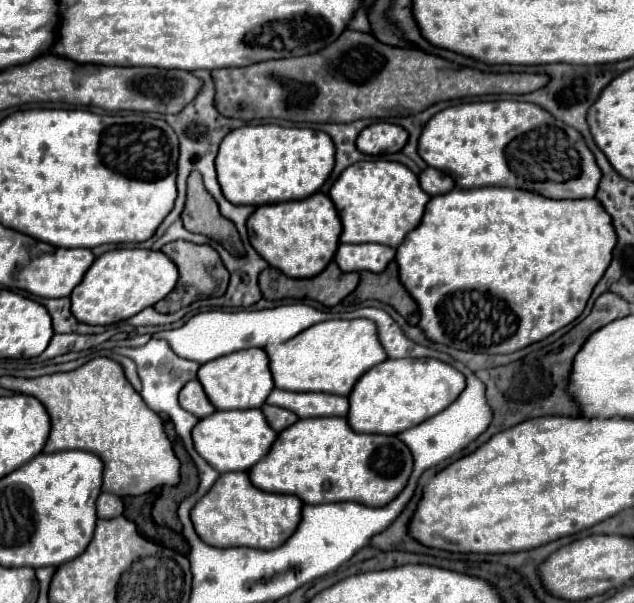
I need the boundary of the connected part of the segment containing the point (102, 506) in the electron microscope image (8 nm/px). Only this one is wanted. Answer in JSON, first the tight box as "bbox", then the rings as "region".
{"bbox":[97,492,123,518],"region":[[[101,492],[97,498],[97,516],[99,518],[115,518],[123,514],[123,502],[119,496],[109,494],[109,492]]]}

